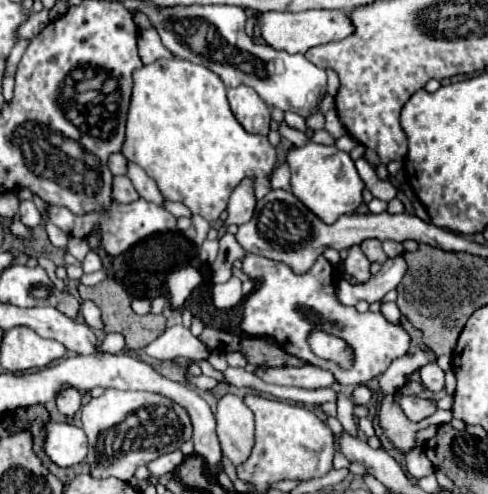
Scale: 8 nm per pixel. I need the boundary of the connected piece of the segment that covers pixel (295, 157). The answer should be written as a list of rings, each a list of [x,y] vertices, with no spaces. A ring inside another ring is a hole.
[[[306,143],[302,147],[292,147],[286,153],[286,163],[290,167],[290,185],[292,193],[324,223],[334,223],[340,215],[354,213],[358,205],[362,203],[362,189],[364,183],[354,167],[354,161],[350,159],[348,153],[336,149],[336,147],[326,147],[318,143]]]

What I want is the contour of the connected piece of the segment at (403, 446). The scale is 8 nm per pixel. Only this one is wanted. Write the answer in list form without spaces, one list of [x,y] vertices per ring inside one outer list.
[[[388,395],[382,401],[382,407],[378,411],[378,419],[380,419],[380,427],[386,431],[386,437],[404,453],[412,451],[416,445],[416,431],[420,429],[418,423],[406,421],[406,417],[402,417],[402,409],[398,409],[398,403],[392,395]]]

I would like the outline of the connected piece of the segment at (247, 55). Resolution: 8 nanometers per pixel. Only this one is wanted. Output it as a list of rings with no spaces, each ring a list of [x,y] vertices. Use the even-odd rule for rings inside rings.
[[[124,1],[124,7],[136,15],[144,13],[150,25],[158,31],[162,45],[178,59],[186,59],[214,71],[226,87],[248,85],[260,99],[282,111],[292,111],[310,117],[318,111],[326,95],[326,71],[312,65],[304,55],[290,55],[286,51],[270,49],[270,45],[256,45],[246,33],[246,13],[234,5],[174,5],[148,7],[142,1]]]

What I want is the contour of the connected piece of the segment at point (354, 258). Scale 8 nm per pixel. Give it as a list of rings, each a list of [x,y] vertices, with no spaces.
[[[358,245],[350,247],[348,257],[344,261],[344,269],[348,275],[352,275],[358,283],[366,283],[370,279],[370,261],[366,259],[366,255],[360,251]]]

